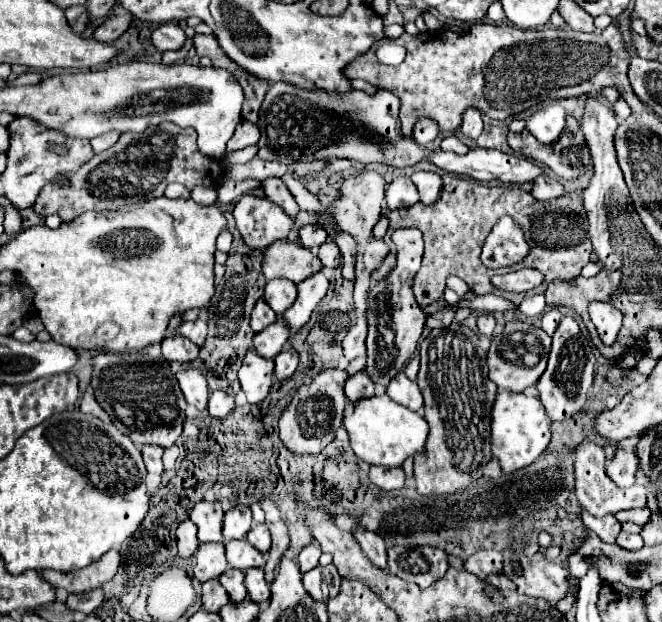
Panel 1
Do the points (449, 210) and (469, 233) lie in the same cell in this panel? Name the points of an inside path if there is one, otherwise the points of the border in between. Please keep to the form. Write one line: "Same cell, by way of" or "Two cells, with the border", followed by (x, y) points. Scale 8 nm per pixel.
Same cell, by way of (462, 231)

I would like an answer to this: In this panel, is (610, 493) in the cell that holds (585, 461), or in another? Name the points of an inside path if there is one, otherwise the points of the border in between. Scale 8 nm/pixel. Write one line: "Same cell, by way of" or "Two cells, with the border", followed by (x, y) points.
Same cell, by way of (606, 485)

